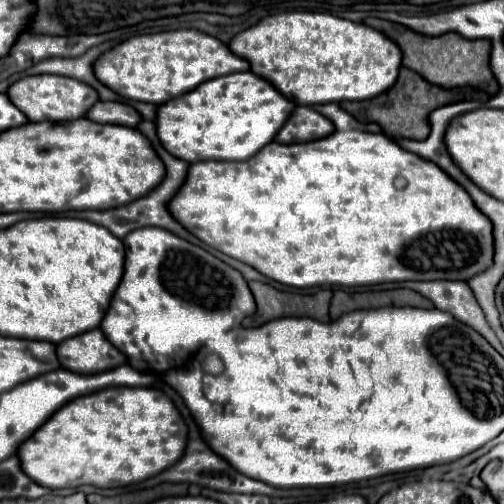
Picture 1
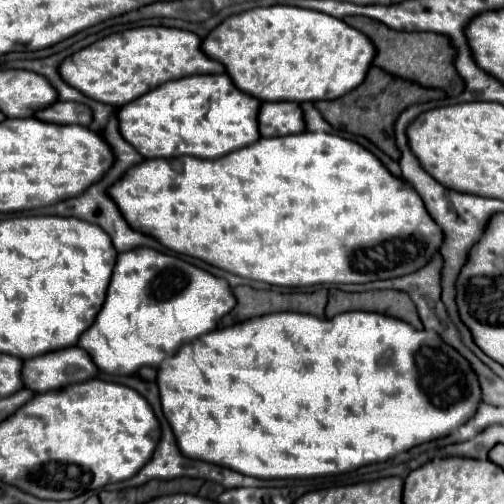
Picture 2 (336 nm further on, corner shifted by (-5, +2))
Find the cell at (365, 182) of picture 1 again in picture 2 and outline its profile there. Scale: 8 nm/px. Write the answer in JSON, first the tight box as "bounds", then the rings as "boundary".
{"bounds":[109,133,443,287],"boundary":[[[299,133],[299,135],[287,135],[287,137],[271,137],[271,139],[259,139],[257,143],[243,147],[241,151],[233,151],[221,159],[205,161],[205,159],[193,159],[193,157],[177,157],[177,159],[145,159],[141,165],[129,169],[125,177],[115,183],[109,189],[109,195],[113,201],[121,207],[121,213],[125,215],[127,223],[131,227],[137,227],[137,231],[145,231],[147,235],[153,235],[157,241],[161,241],[165,247],[185,253],[197,259],[203,259],[211,265],[217,265],[225,271],[237,273],[247,279],[265,281],[269,285],[283,285],[283,287],[305,287],[305,285],[321,285],[321,283],[369,283],[377,279],[393,279],[401,275],[409,275],[413,271],[419,271],[425,267],[435,251],[443,245],[443,229],[433,221],[429,215],[423,199],[417,195],[417,191],[401,177],[395,177],[369,149],[363,145],[343,139],[339,135],[331,133]]]}

